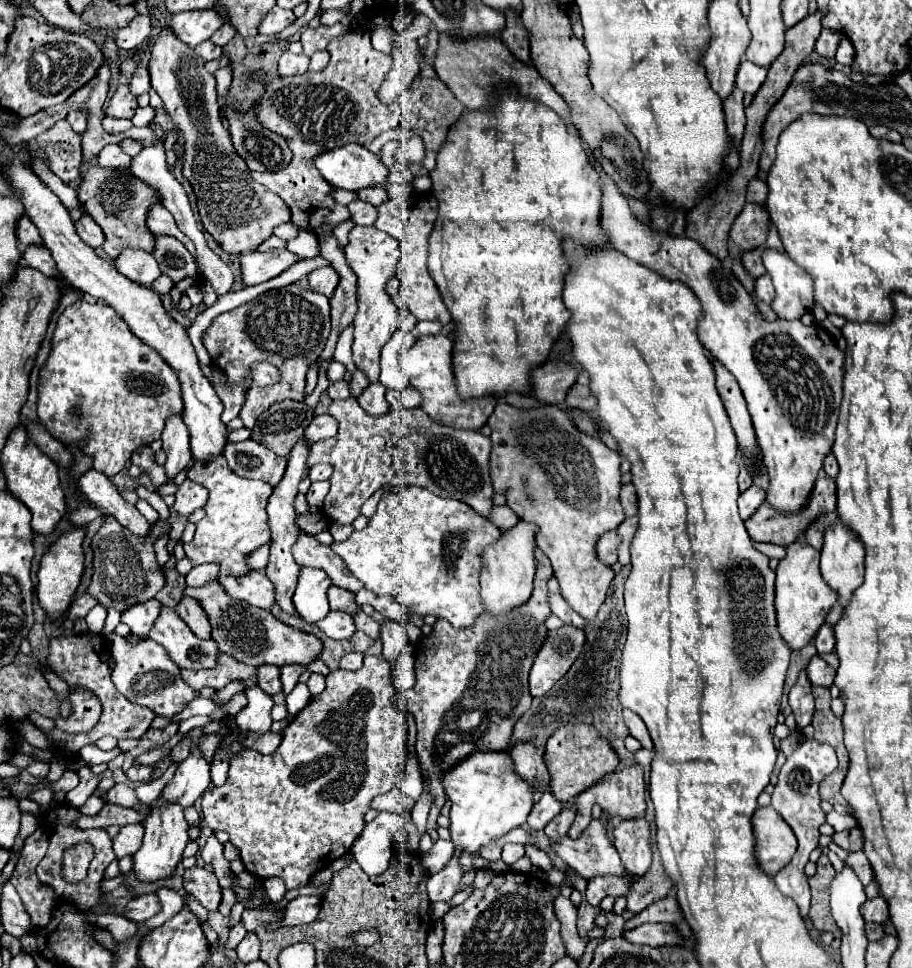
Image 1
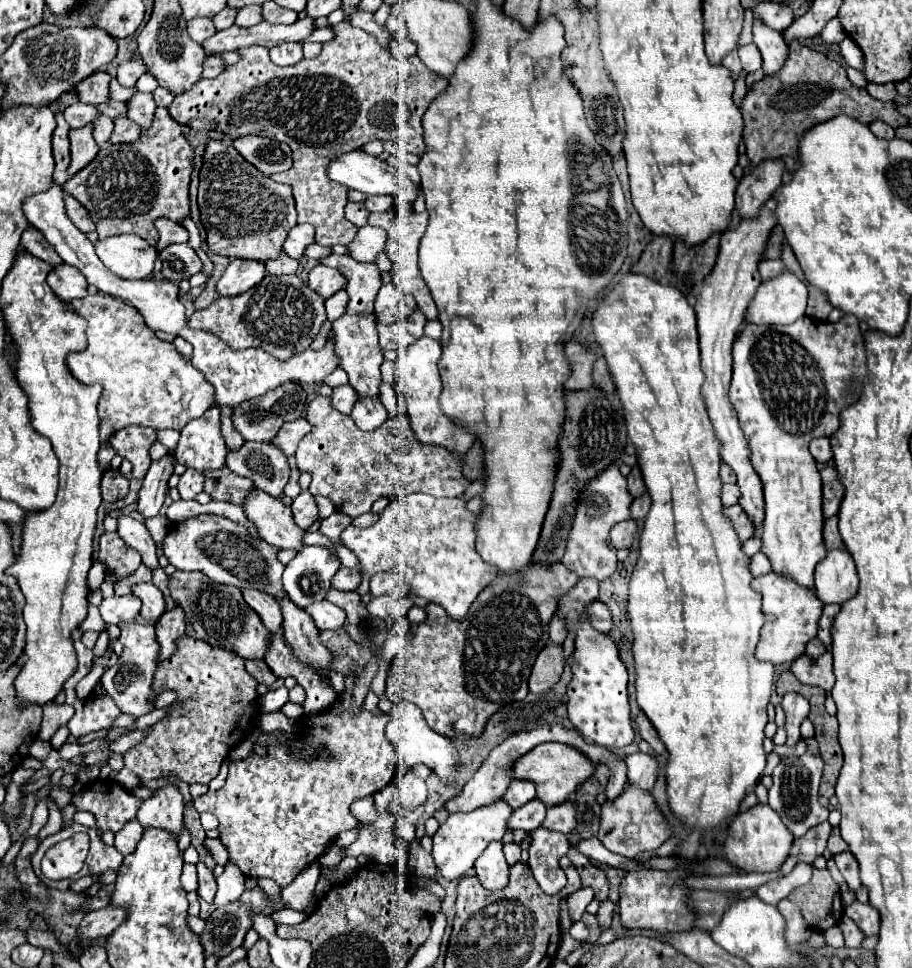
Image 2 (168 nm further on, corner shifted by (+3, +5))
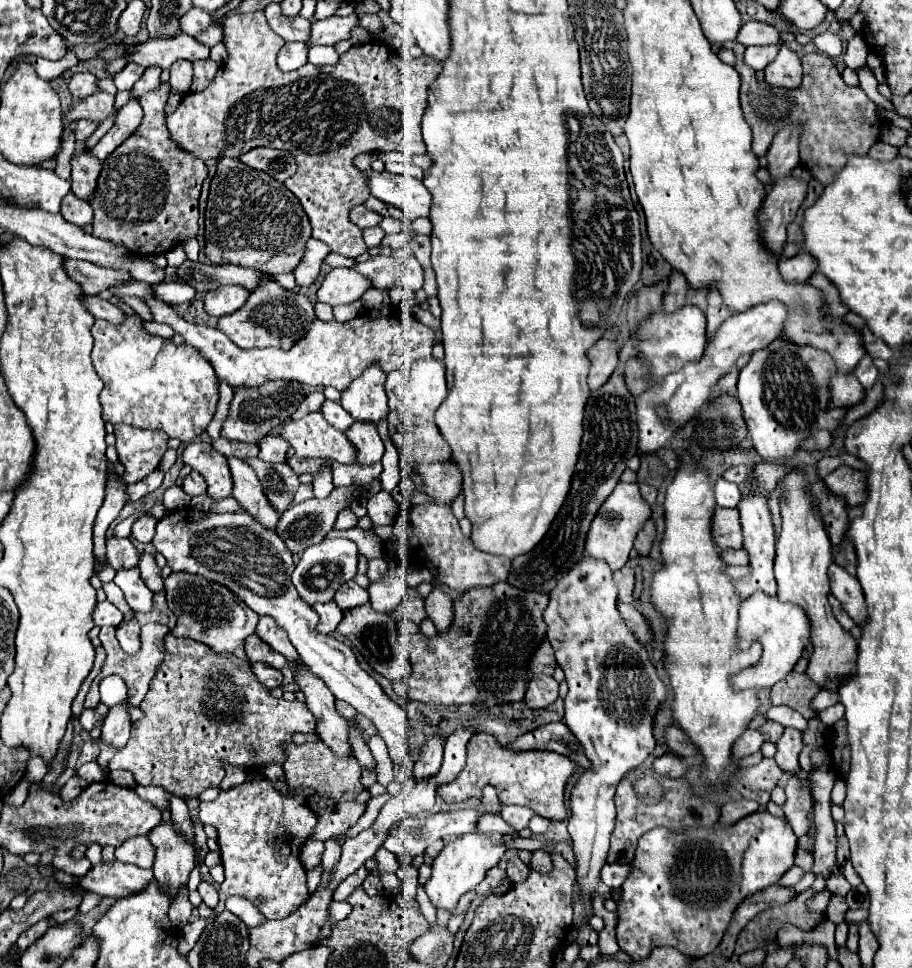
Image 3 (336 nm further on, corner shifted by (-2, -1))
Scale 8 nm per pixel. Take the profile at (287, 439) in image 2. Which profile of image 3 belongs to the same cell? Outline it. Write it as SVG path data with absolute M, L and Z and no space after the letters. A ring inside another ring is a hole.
M266 436L260 442L260 454L258 458L272 464L272 462L284 462L284 454L290 448L290 444L286 440L282 440L280 436Z

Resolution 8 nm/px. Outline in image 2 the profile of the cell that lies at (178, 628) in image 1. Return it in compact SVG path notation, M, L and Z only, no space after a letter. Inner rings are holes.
M151 582L149 584L137 584L133 588L133 594L139 596L143 600L143 608L141 608L141 616L145 620L149 620L151 624L157 622L157 618L161 618L161 614L165 612L165 600L163 600L163 594L157 586L153 586Z

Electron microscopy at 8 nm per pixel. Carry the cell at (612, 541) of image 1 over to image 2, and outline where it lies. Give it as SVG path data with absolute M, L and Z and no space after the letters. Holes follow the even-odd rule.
M625 520L625 522L619 522L617 526L613 526L613 530L611 530L611 542L613 542L613 548L617 548L617 550L629 548L631 542L633 542L635 532L637 532L635 520Z

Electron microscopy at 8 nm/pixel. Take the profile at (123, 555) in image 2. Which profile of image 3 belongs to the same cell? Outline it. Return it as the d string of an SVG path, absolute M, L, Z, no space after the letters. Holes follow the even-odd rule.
M110 538L106 540L106 558L112 568L134 568L138 566L138 550L130 538Z

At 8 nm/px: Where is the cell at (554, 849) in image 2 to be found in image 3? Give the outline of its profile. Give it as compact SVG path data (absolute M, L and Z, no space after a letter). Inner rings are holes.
M534 850L528 866L530 866L532 870L536 870L536 872L548 872L548 870L552 868L548 852L546 852L546 850Z

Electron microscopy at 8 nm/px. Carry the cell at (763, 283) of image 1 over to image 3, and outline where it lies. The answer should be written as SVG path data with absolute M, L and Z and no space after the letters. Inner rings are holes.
M800 252L794 258L780 260L778 268L786 282L808 282L816 272L816 260L808 252Z

